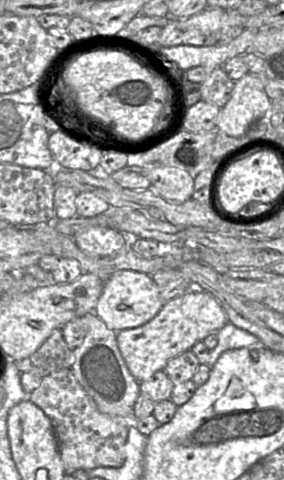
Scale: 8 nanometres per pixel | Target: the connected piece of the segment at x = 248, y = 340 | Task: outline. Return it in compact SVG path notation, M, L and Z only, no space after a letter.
M228 323L196 344L193 351L194 354L197 354L207 347L214 348L217 346L213 352L217 352L218 356L220 356L221 353L227 350L246 348L254 345L261 345L256 336Z

